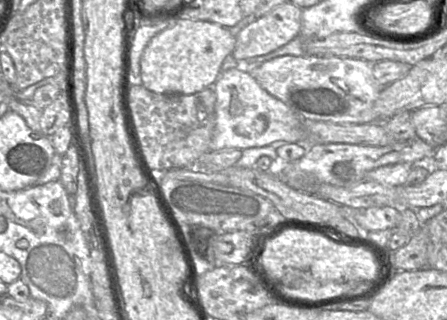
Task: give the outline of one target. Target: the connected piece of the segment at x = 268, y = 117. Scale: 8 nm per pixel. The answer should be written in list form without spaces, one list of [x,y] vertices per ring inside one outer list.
[[[229,69],[220,73],[213,88],[216,94],[215,126],[209,150],[226,147],[243,150],[267,146],[275,141],[305,142],[302,119],[284,102],[263,89],[252,74]]]

